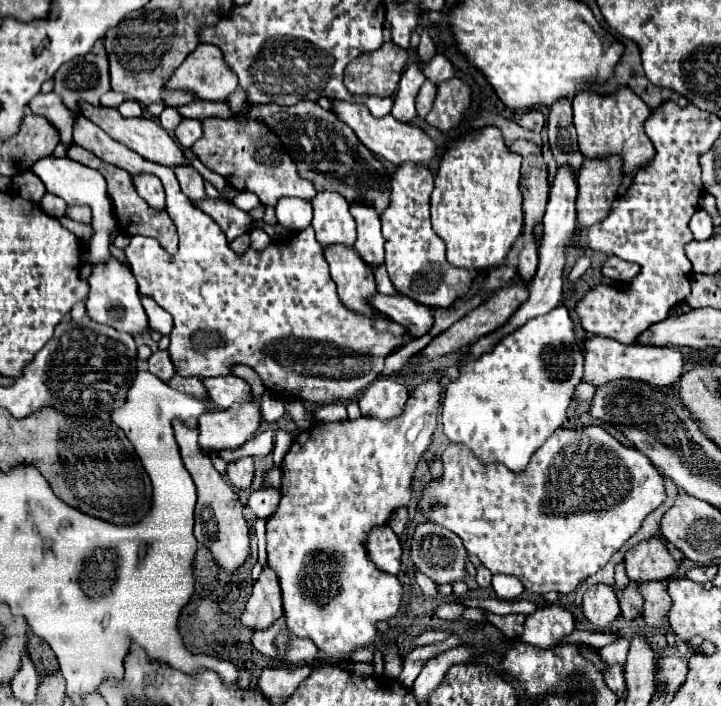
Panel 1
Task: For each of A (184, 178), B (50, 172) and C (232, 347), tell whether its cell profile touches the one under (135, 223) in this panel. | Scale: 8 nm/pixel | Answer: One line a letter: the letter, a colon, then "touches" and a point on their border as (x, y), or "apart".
A: apart
B: touches (105, 183)
C: touches (158, 241)

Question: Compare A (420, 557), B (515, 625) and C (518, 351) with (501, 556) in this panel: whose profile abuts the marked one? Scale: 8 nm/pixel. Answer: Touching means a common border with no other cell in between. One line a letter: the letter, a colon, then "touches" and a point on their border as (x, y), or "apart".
A: touches (449, 530)
B: apart
C: touches (502, 462)

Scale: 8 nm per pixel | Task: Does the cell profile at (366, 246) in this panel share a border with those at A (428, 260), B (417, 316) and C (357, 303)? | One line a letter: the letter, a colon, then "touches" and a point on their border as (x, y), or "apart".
A: touches (383, 238)
B: apart
C: touches (360, 257)

